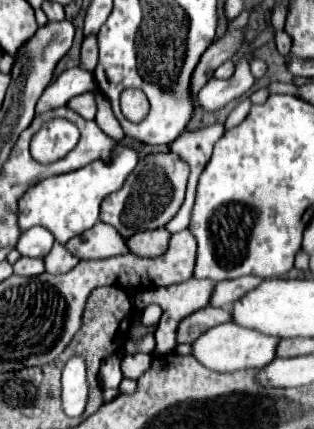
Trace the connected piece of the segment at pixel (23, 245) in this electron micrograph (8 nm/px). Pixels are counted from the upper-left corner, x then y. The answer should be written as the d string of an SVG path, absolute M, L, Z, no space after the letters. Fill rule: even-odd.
M34 226L30 230L26 230L18 244L16 244L16 250L22 254L22 256L30 256L30 258L44 258L50 248L54 244L54 236L50 230L42 228L42 226Z

